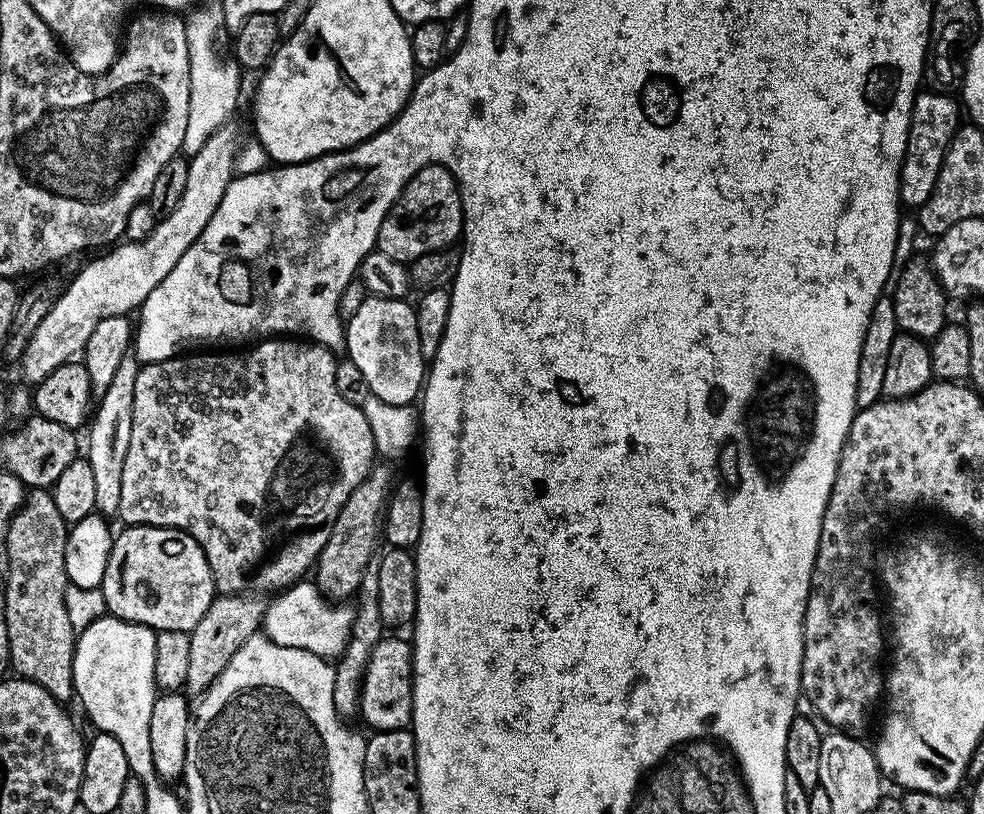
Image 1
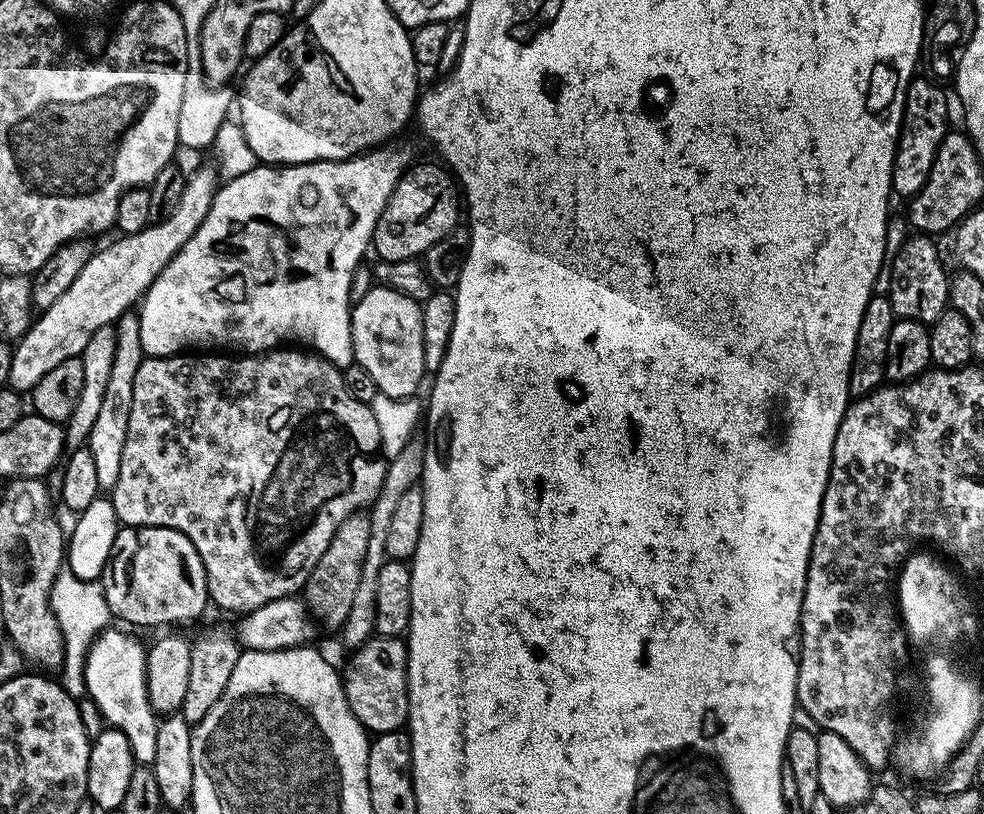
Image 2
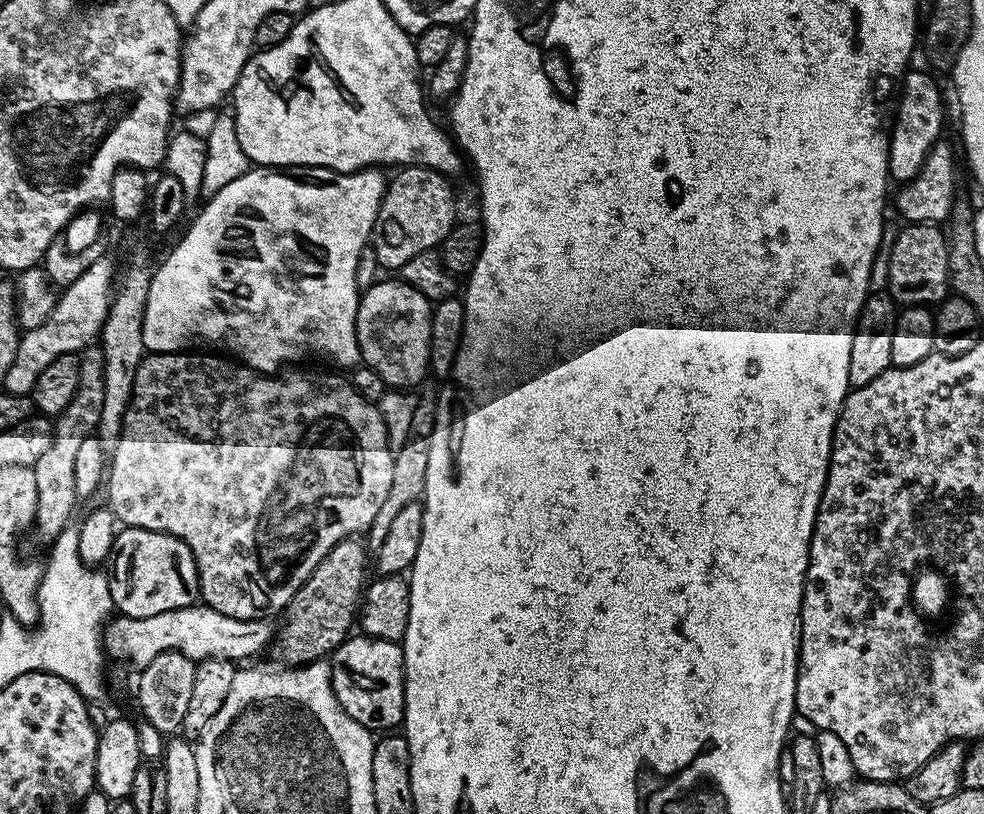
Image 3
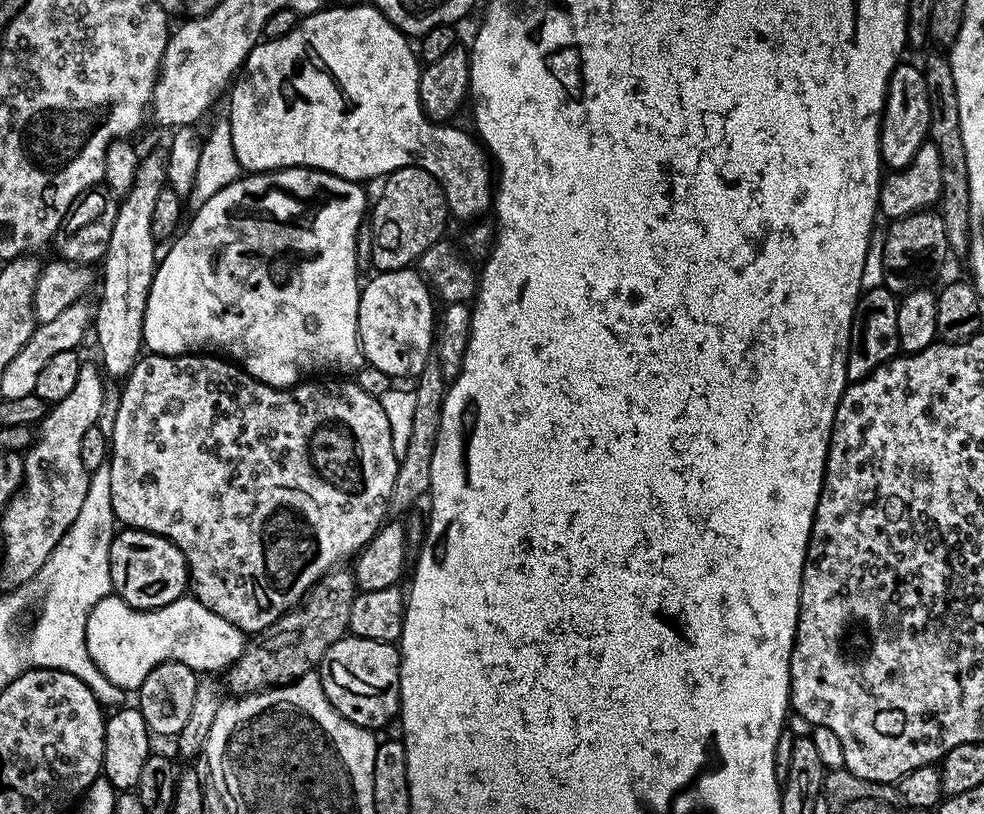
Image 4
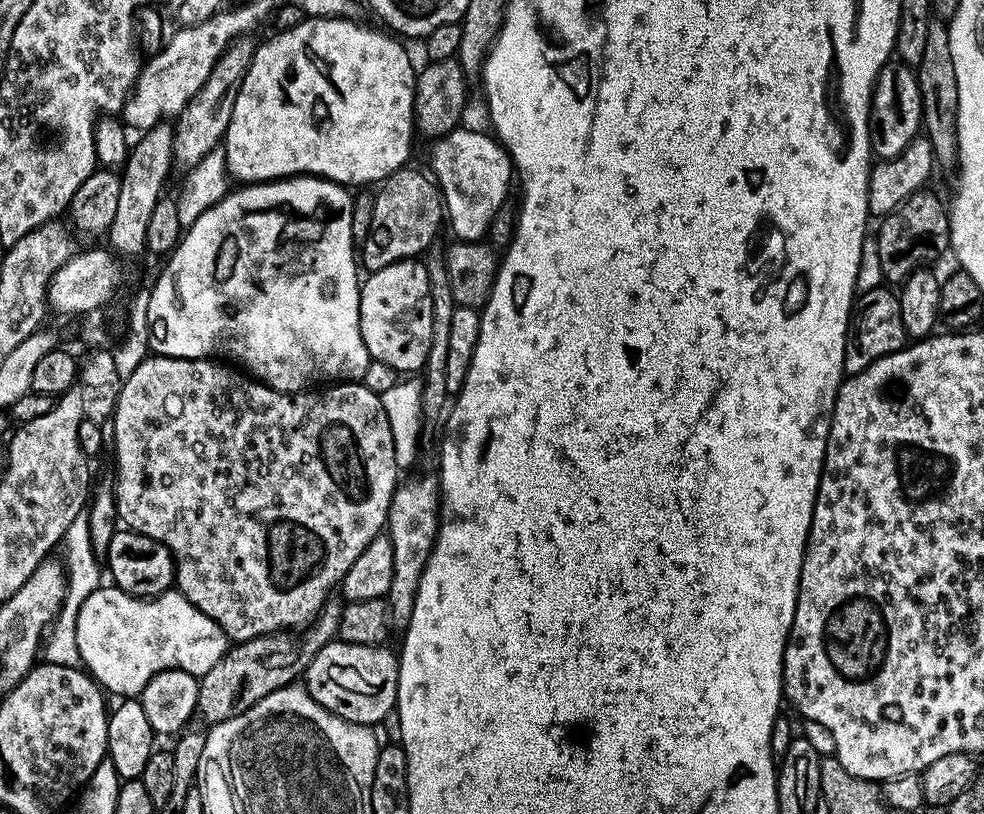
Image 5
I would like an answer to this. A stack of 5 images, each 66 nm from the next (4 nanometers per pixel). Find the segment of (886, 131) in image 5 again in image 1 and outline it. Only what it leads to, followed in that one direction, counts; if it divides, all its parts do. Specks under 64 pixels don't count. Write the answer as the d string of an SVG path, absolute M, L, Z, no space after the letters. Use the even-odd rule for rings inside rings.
M921 90L916 94L912 107L910 130L906 142L906 154L900 167L900 203L905 209L919 210L934 194L934 182L938 182L938 174L942 170L942 162L946 158L946 150L954 138L957 128L962 123L962 108L951 100L951 95L940 90Z

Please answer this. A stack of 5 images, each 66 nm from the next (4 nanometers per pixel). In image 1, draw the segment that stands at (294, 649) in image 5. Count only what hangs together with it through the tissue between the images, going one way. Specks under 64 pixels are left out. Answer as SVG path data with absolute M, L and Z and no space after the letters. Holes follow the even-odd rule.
M377 463L368 471L366 479L354 488L354 494L346 498L346 506L342 506L332 524L330 538L315 562L315 586L333 602L344 602L355 595L370 558L377 555L376 543L382 540L382 517L394 484L394 475L387 467L391 468L387 463Z

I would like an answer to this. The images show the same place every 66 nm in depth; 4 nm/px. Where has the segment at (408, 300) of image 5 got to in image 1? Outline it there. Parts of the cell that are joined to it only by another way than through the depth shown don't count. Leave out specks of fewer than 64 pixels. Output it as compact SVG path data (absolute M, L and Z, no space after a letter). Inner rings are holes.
M369 295L362 302L358 314L346 321L346 356L347 359L362 370L366 377L366 386L370 386L372 395L382 398L382 402L411 405L412 399L421 395L426 379L426 361L422 358L422 350L418 346L418 322L416 310L407 299L395 300Z

